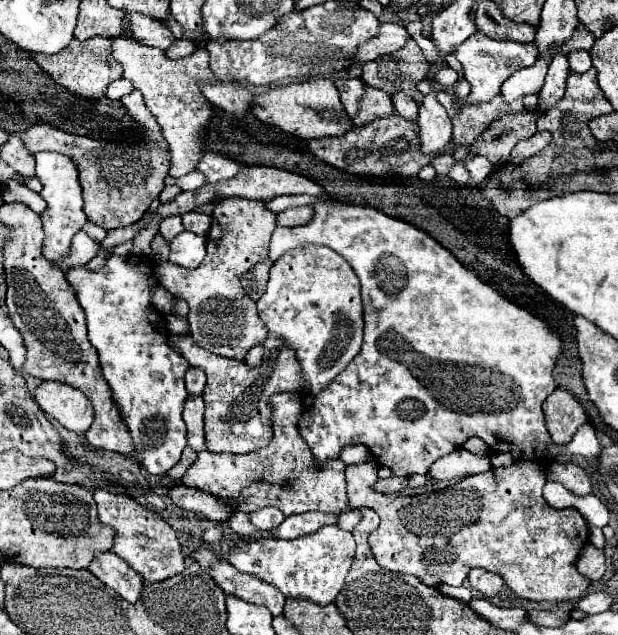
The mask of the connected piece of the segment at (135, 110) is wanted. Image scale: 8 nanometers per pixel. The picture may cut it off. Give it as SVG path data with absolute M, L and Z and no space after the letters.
M132 91L130 95L122 97L122 105L128 115L144 129L144 145L130 141L130 145L122 143L122 151L116 145L108 151L108 147L104 147L104 143L100 145L96 139L64 133L50 125L34 125L24 133L24 145L30 153L60 151L76 161L80 171L80 185L84 189L84 211L88 215L88 221L104 227L106 231L128 227L140 221L152 201L158 199L160 191L164 189L164 177L170 169L168 143L164 141L156 119L146 109L142 95L138 91Z

